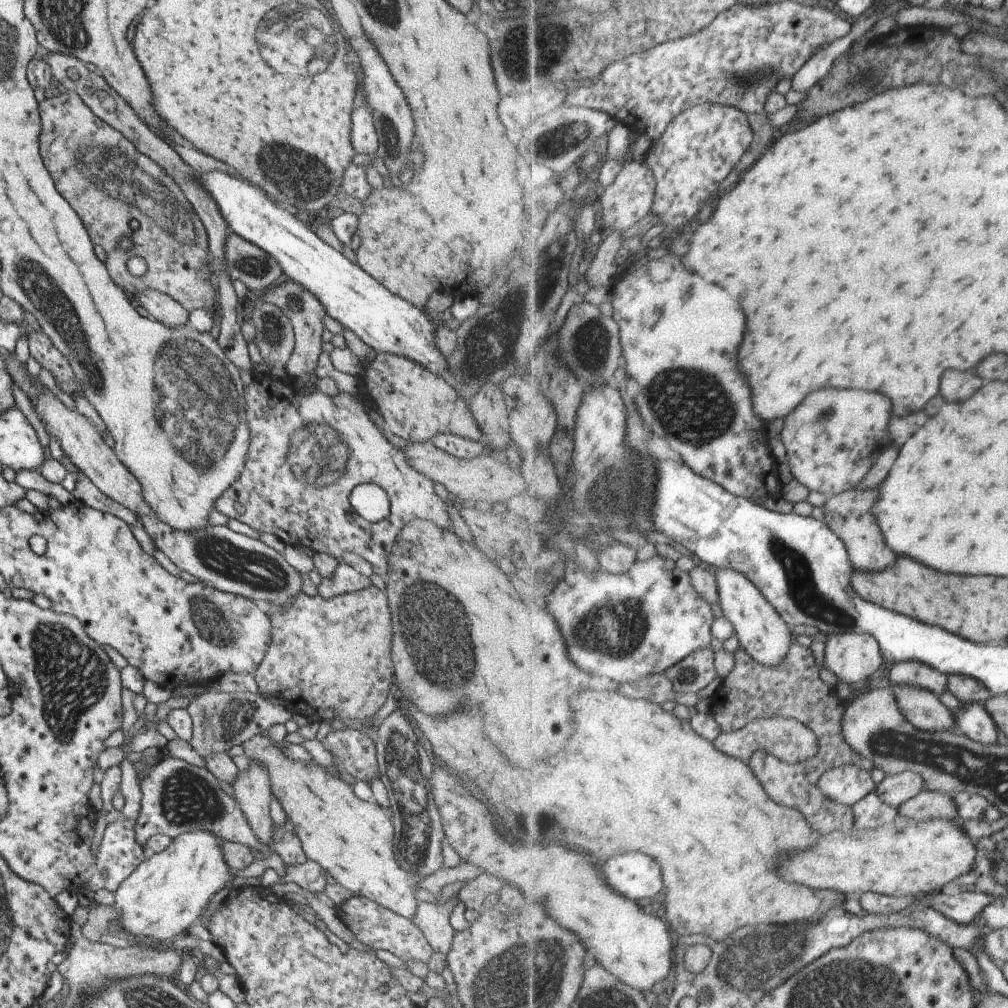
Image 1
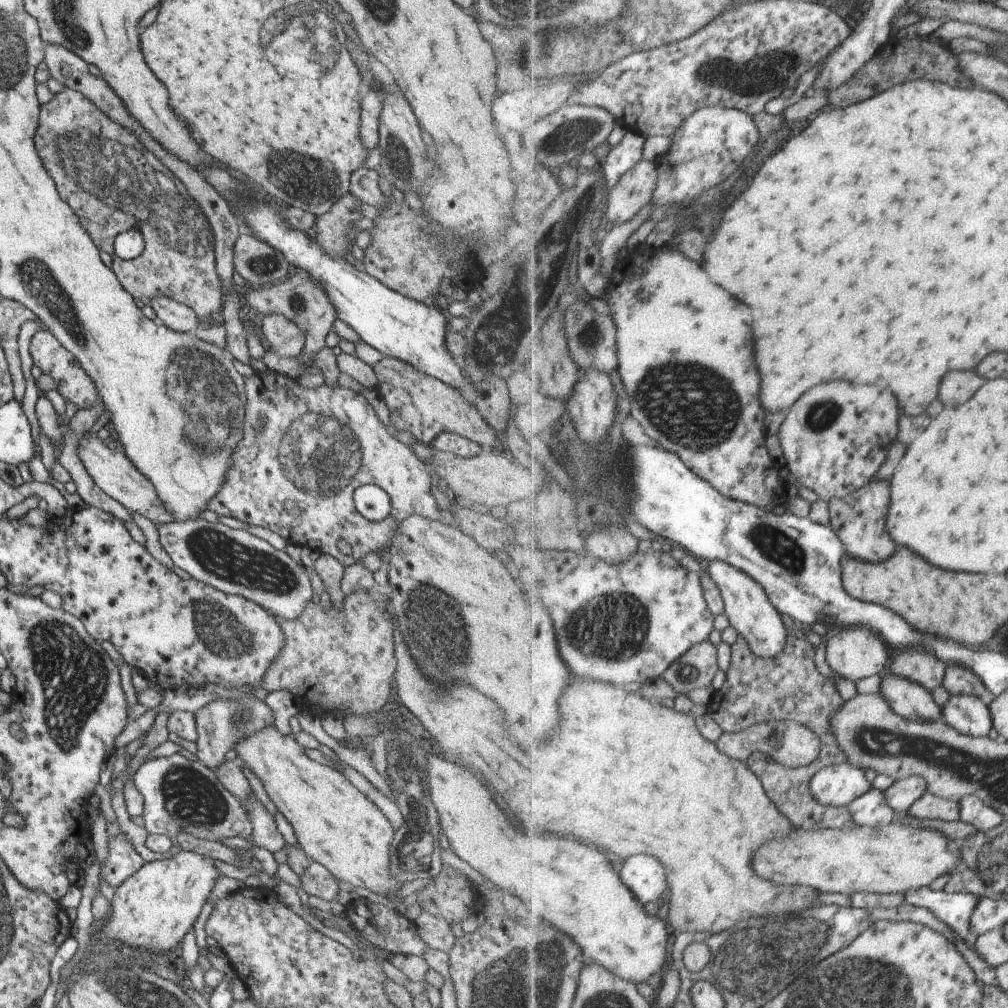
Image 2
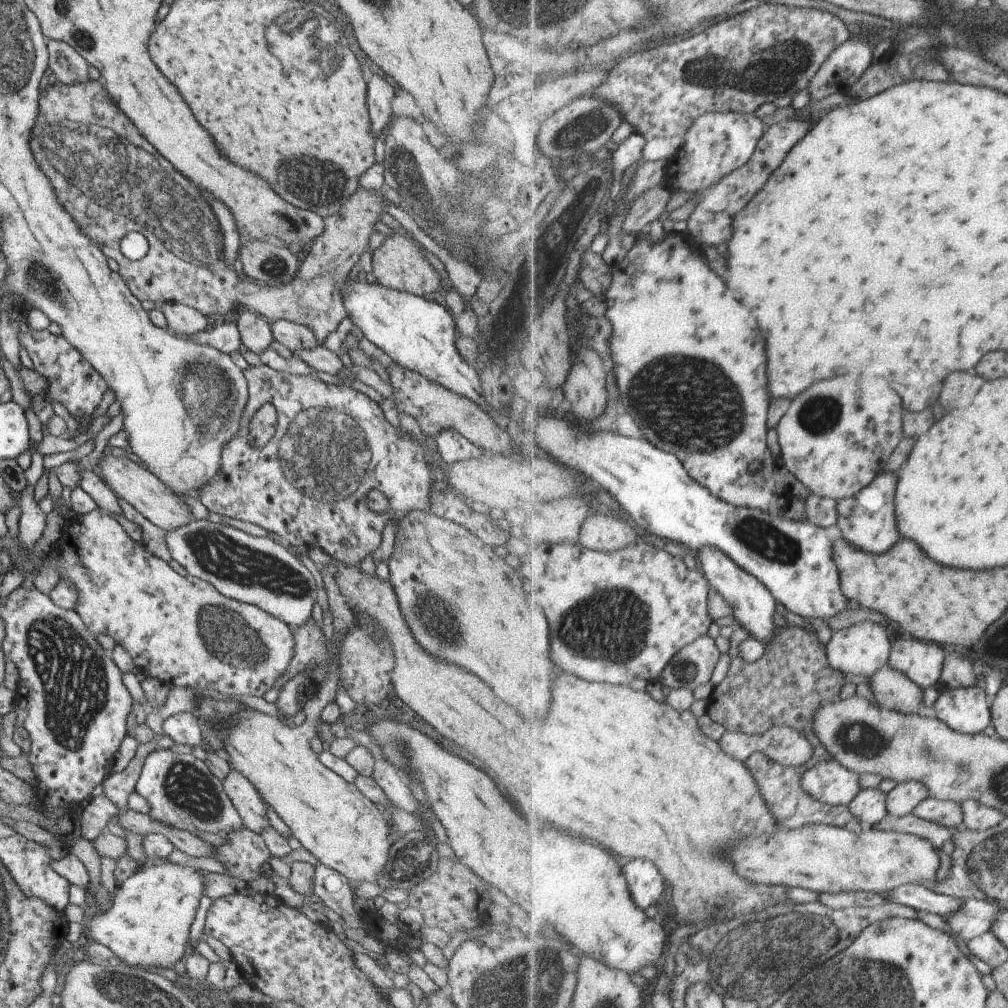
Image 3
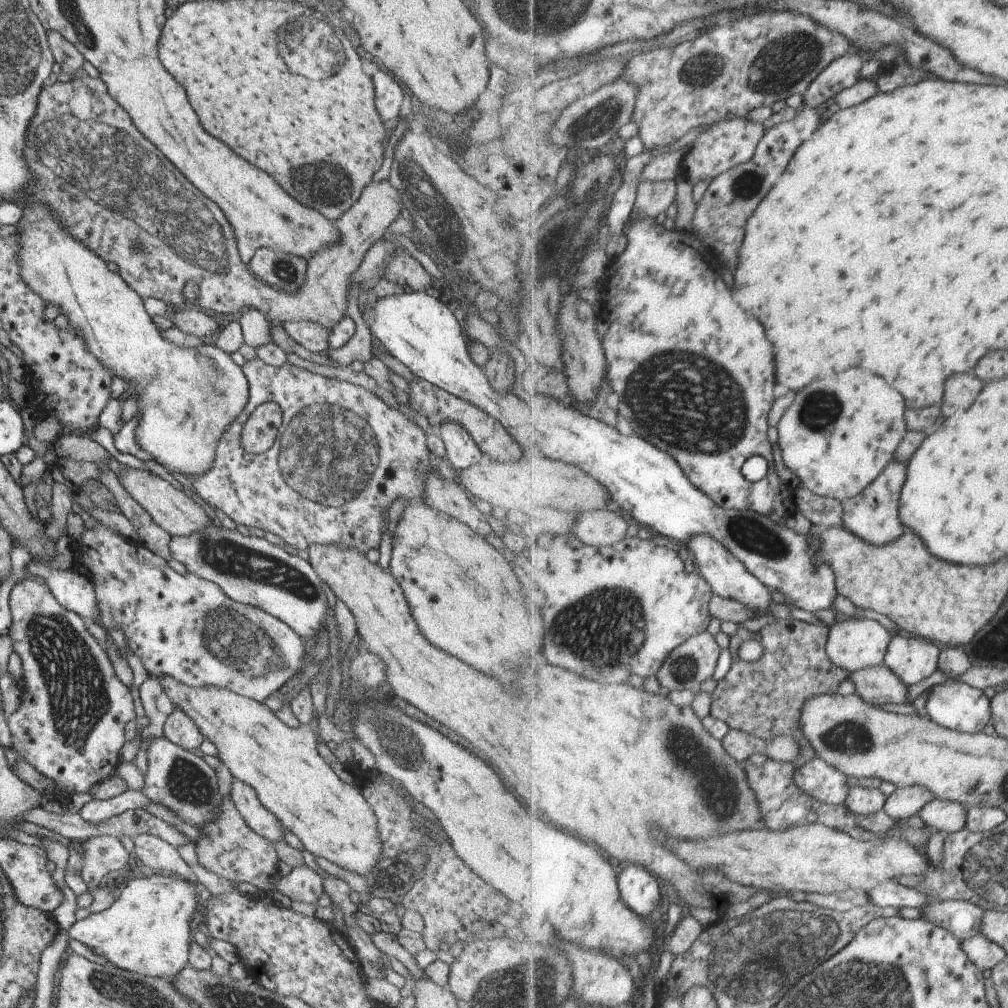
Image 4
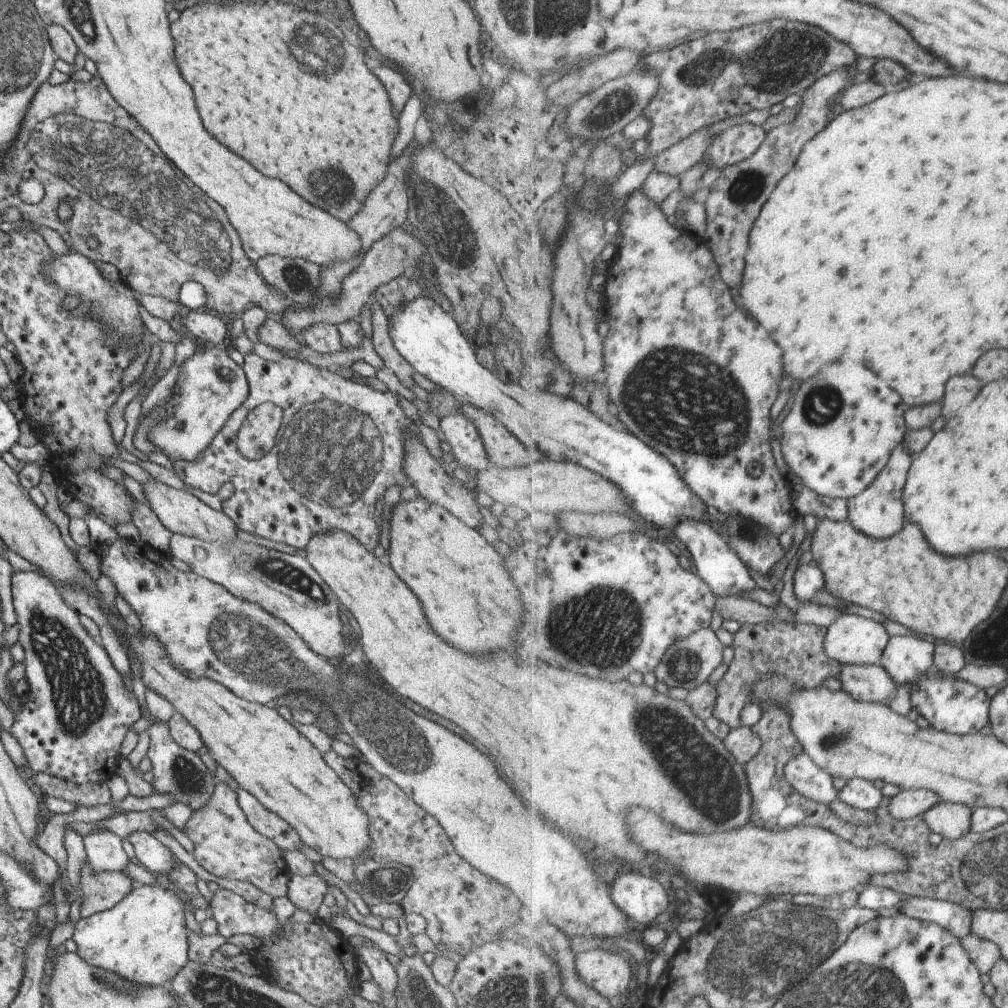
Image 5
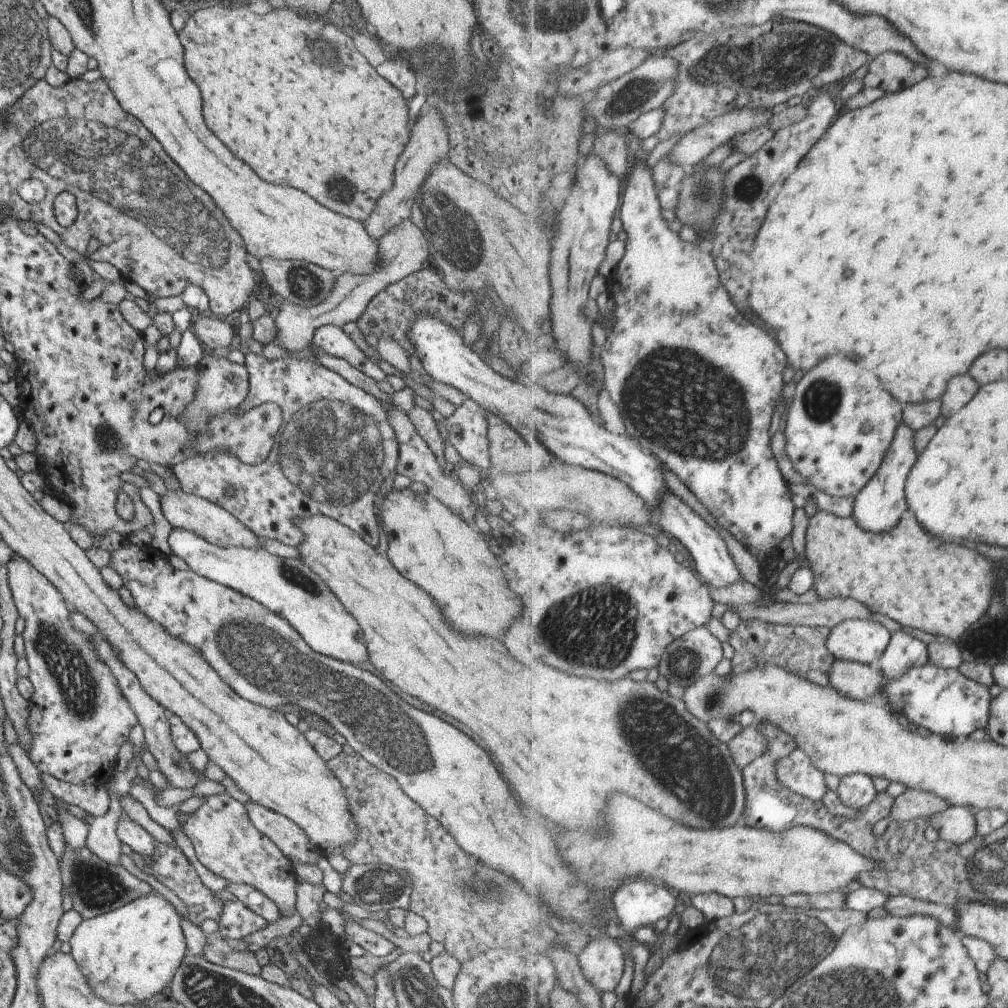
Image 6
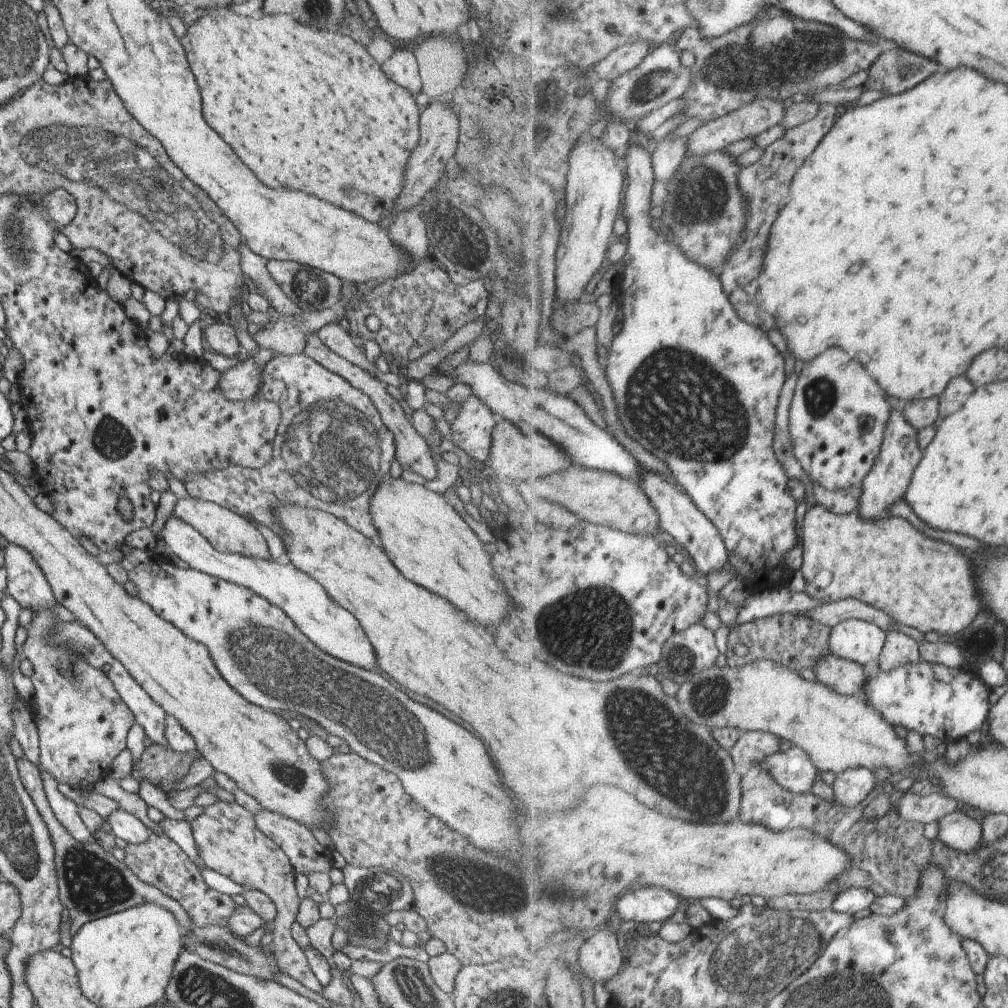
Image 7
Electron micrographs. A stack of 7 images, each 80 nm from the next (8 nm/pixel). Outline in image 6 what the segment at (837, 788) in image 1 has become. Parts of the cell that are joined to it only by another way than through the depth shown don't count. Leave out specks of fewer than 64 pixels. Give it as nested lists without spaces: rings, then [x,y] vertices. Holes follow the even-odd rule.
[[[800,747],[787,758],[779,760],[777,775],[793,793],[803,794],[803,797],[819,801],[823,805],[823,798],[829,792],[823,778],[824,773],[814,766],[810,756]]]

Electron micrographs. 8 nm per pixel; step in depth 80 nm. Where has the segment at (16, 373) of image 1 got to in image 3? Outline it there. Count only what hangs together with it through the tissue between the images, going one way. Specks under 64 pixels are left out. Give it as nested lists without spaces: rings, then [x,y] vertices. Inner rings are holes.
[[[102,454],[99,468],[102,472],[101,480],[115,496],[129,502],[139,514],[142,514],[151,524],[158,526],[165,532],[175,530],[185,526],[189,521],[195,520],[189,511],[189,507],[154,474],[151,474],[141,465],[137,465],[124,457],[115,458],[111,454],[107,456]]]

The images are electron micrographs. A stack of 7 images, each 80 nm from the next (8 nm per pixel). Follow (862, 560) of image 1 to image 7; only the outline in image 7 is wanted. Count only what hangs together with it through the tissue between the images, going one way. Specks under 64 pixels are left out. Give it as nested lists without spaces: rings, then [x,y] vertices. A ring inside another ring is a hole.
[[[893,397],[890,400],[894,404],[894,417],[887,426],[886,442],[883,445],[882,453],[875,462],[874,469],[861,486],[863,494],[861,494],[859,508],[857,508],[857,514],[871,522],[883,522],[885,518],[891,518],[891,510],[898,505],[898,502],[906,500],[906,493],[910,489],[915,470],[918,470],[919,462],[923,461],[924,456],[924,452],[918,444],[918,431],[904,416],[903,403]]]

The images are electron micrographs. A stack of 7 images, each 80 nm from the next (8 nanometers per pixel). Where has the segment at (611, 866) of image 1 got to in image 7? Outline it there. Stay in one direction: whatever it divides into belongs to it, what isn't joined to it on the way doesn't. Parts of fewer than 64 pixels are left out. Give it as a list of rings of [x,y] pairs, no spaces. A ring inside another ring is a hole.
[[[637,888],[619,898],[616,904],[620,920],[629,920],[637,929],[650,922],[669,920],[675,912],[684,908],[684,900],[665,888]]]

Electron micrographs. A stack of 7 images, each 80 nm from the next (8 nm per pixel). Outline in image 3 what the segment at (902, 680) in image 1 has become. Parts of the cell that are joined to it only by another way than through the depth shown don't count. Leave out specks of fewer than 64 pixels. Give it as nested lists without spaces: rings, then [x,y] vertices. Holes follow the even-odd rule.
[[[913,636],[897,638],[892,645],[888,664],[893,670],[906,674],[922,689],[939,687],[946,653],[937,644],[923,639]]]

